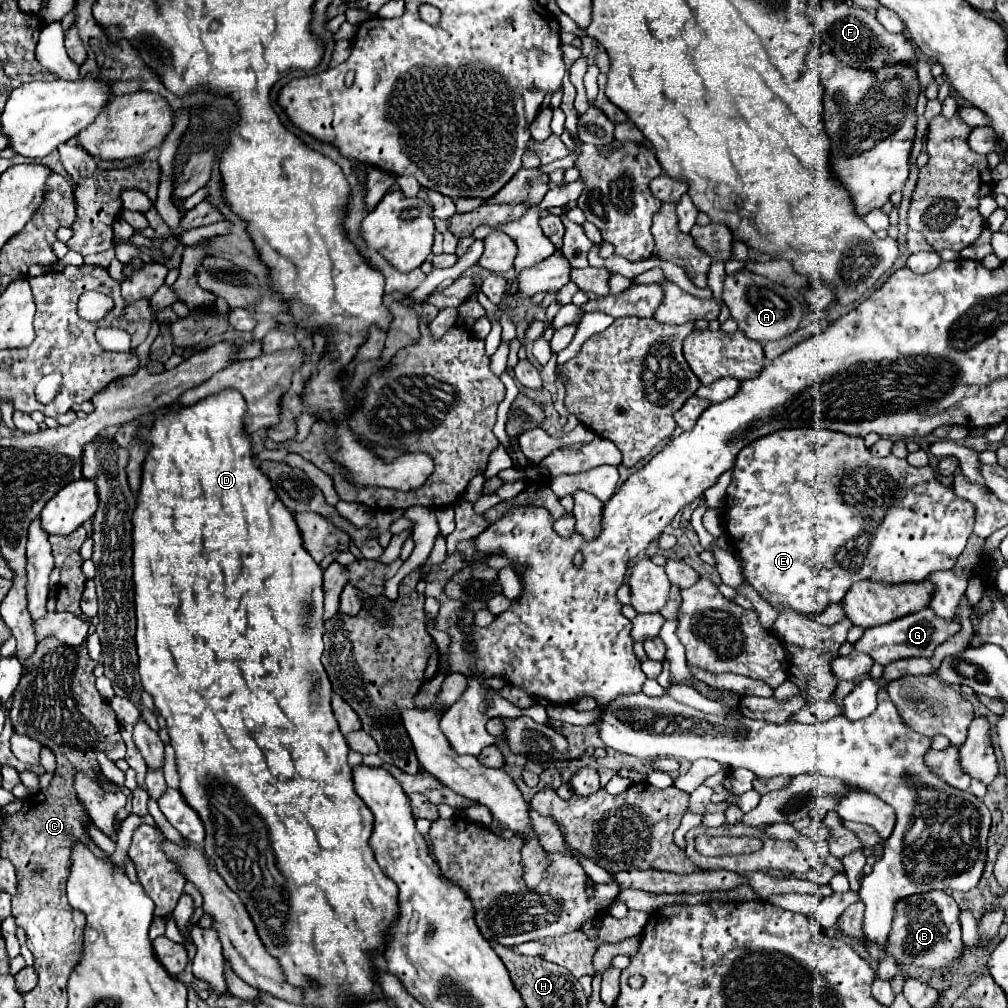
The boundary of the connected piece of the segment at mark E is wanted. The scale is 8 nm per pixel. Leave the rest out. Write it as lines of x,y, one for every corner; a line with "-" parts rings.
783,428
777,432
771,432
763,438
757,438
755,442
747,444
737,460
735,460
735,472
733,472
733,482
727,488
727,498
725,498
725,514
723,514
723,526
737,550
737,556
741,558
743,564
743,574
747,582
773,606
783,606
789,608
801,616
819,616
829,604
841,602
845,592
851,588
853,582
871,578
877,582
887,582
887,584
899,584
899,582
921,582
925,580
931,572
937,570
951,570
957,556
963,552
969,536
973,534
973,524
975,524
975,508
971,502
959,498
951,488
943,486
935,472
925,466
925,468
915,468
911,466
905,458
877,458
869,452
861,436
849,436
843,432
833,432
833,430
815,430
815,428

